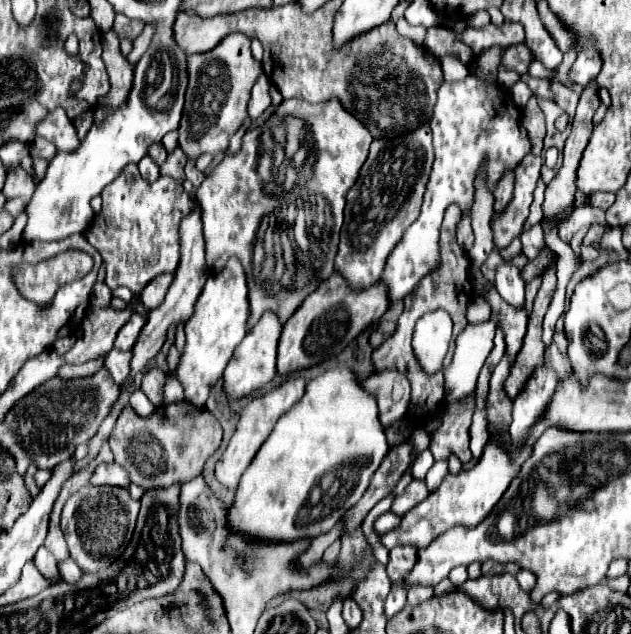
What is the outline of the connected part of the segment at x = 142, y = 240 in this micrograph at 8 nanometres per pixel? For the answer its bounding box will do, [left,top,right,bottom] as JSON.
[86,165,192,295]

